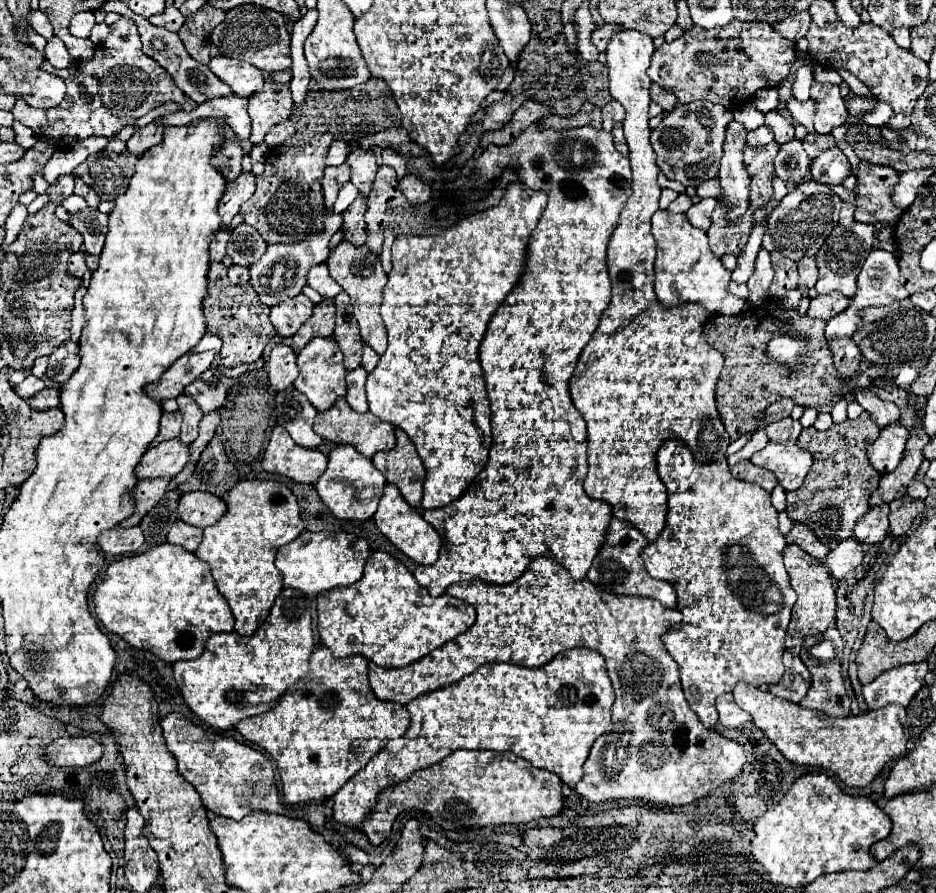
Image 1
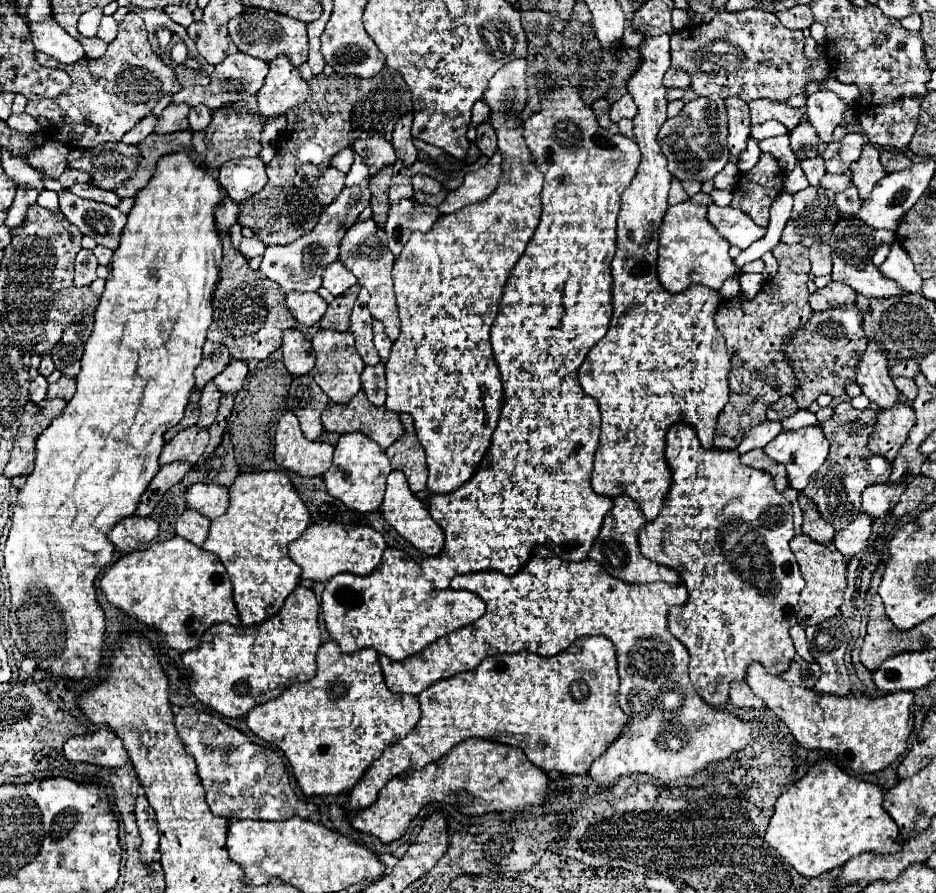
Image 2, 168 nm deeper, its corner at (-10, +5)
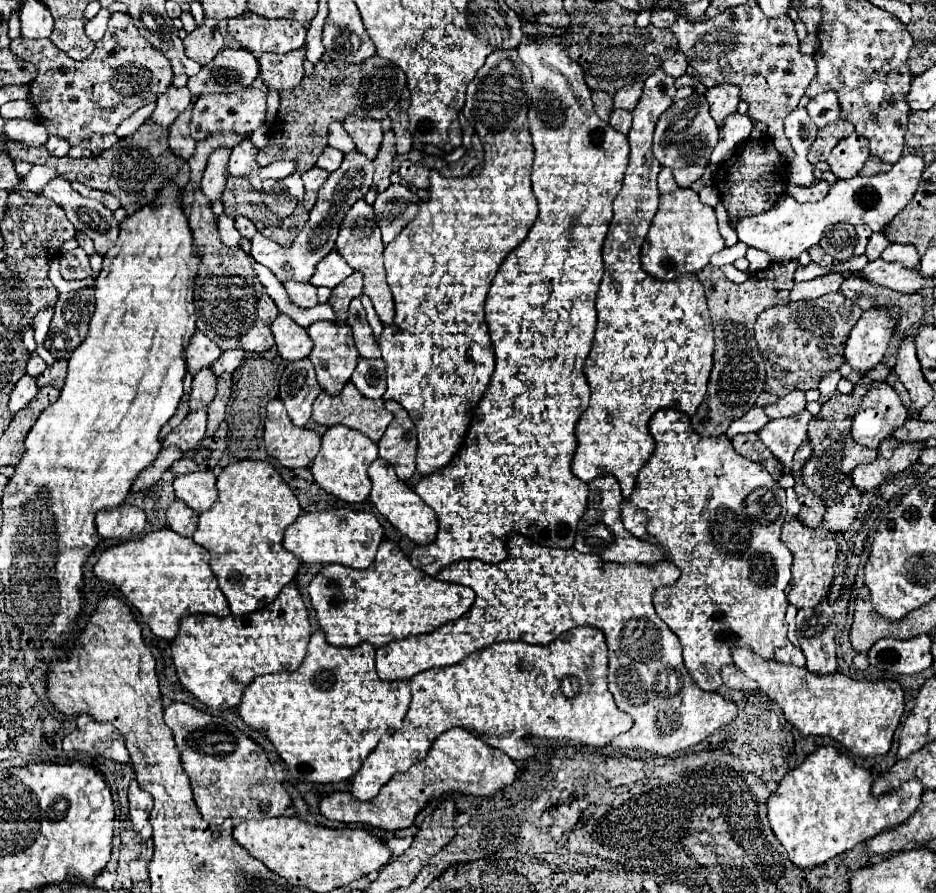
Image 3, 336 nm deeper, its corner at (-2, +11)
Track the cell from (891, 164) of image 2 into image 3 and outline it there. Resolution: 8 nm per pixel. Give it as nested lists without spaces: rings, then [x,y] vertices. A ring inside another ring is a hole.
[[[869,156],[869,158],[867,158],[867,162],[865,162],[865,166],[861,168],[859,176],[871,176],[871,174],[887,172],[889,168],[891,168],[891,164],[887,164],[887,162],[881,162],[881,160],[875,160],[873,156]]]

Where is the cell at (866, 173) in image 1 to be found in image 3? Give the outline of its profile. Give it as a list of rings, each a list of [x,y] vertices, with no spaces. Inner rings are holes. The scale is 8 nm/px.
[[[849,134],[833,148],[831,156],[827,158],[827,164],[831,172],[837,176],[837,180],[853,178],[869,158],[869,144],[865,136]]]

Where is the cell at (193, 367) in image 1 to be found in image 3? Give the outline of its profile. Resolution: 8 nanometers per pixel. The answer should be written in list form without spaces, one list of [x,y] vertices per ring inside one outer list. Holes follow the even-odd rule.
[[[195,332],[187,350],[185,350],[185,360],[187,360],[187,370],[191,374],[197,374],[201,368],[211,366],[217,358],[221,356],[221,348],[209,340],[203,332]]]

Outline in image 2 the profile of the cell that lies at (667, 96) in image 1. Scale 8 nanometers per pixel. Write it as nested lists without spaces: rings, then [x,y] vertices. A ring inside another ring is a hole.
[[[669,68],[663,76],[663,84],[667,88],[681,88],[681,90],[687,90],[691,80],[689,80],[689,74],[685,70],[679,70],[679,68]]]

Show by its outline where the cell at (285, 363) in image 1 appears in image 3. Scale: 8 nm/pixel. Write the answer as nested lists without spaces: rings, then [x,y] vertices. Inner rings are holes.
[[[279,314],[271,322],[271,332],[275,336],[275,344],[279,354],[285,360],[301,360],[307,358],[313,350],[313,342],[305,328],[301,328],[297,322],[293,322],[289,316]]]

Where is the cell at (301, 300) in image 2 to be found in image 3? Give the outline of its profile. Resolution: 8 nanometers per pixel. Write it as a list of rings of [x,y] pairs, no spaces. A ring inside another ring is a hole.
[[[285,280],[285,290],[289,298],[301,306],[301,308],[311,308],[317,306],[317,288],[311,286],[309,282],[297,282],[297,280]]]

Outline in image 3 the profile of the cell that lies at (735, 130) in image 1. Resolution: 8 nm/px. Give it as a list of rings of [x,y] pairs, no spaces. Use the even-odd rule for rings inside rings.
[[[715,84],[707,88],[705,98],[709,102],[709,112],[717,120],[717,124],[723,124],[729,114],[737,112],[737,104],[741,100],[739,88],[735,84]]]

